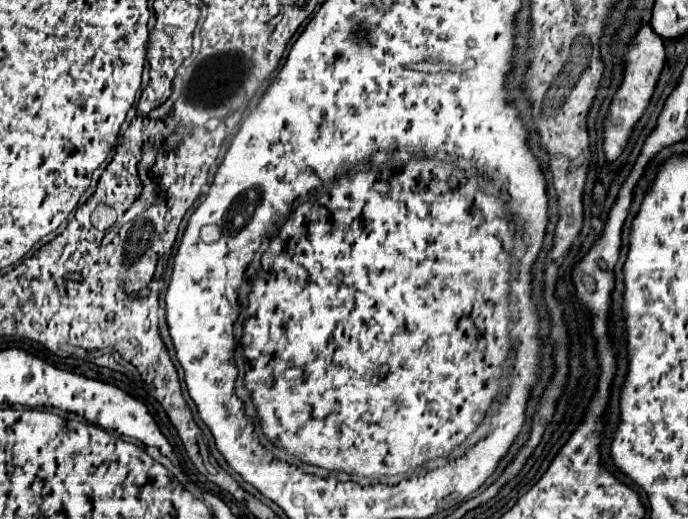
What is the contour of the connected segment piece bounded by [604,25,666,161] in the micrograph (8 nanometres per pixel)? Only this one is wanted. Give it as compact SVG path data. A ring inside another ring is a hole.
M650 25L642 27L638 31L634 43L628 47L626 77L624 77L624 81L622 81L620 89L616 91L616 97L610 105L610 113L608 113L610 123L606 123L606 131L604 131L604 153L606 153L608 161L616 161L622 155L624 147L628 145L636 123L640 121L640 117L644 115L644 111L652 99L654 87L656 87L660 73L664 69L664 61L666 61L666 55L664 55L662 39L652 31Z

